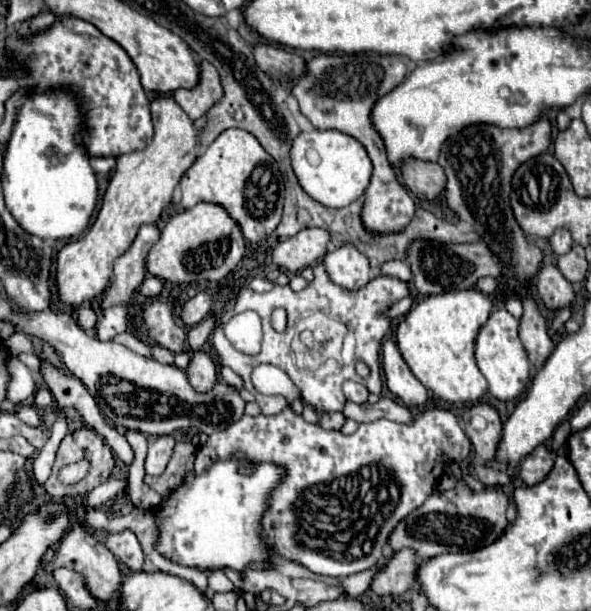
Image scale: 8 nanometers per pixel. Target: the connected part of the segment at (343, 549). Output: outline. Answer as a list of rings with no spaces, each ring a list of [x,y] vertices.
[[[287,406],[277,416],[243,416],[229,428],[211,434],[209,440],[197,450],[195,474],[203,474],[215,462],[231,458],[243,460],[239,474],[253,474],[257,464],[265,462],[279,466],[283,470],[283,478],[269,494],[269,506],[261,518],[263,542],[275,548],[279,556],[293,560],[315,574],[345,578],[361,570],[369,570],[381,558],[393,526],[397,526],[401,518],[419,508],[427,496],[435,492],[435,484],[445,472],[449,458],[467,458],[469,452],[469,438],[457,416],[449,410],[425,410],[423,414],[417,414],[411,424],[391,420],[359,424],[355,434],[343,436],[341,432],[323,430],[317,424],[305,422]]]

